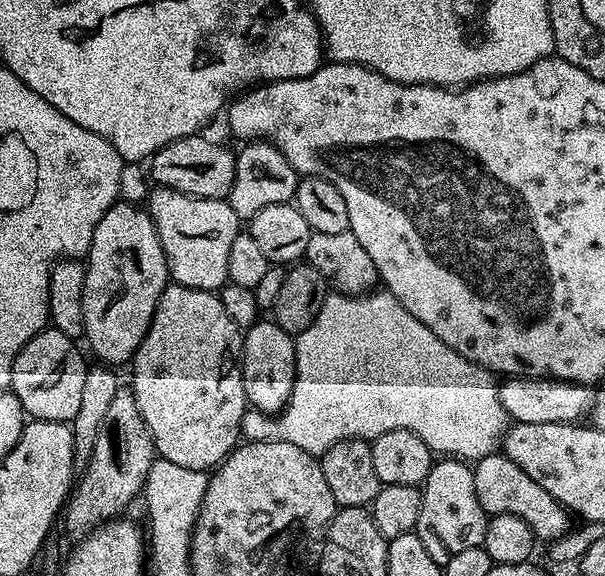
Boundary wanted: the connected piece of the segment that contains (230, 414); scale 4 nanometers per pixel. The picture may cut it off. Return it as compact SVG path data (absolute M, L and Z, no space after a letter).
M170 283L159 298L159 302L155 306L155 314L151 326L147 330L147 334L143 338L141 345L137 347L137 353L133 355L131 361L131 369L133 368L133 384L131 383L131 391L136 398L139 412L143 414L143 422L147 422L147 430L151 430L151 438L153 439L153 447L156 455L167 462L175 462L175 466L183 466L186 470L199 470L208 473L217 467L234 448L237 447L242 439L241 435L241 419L247 410L247 401L245 391L243 390L243 382L241 381L241 342L243 339L242 329L235 326L235 322L231 322L227 310L223 310L223 302L217 292L204 292L203 290L195 290L188 288L182 284Z

